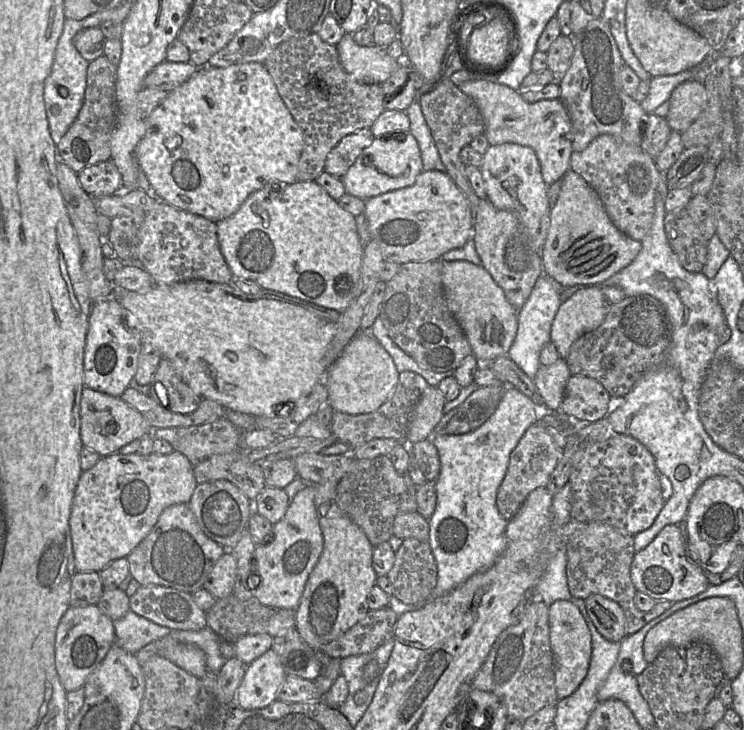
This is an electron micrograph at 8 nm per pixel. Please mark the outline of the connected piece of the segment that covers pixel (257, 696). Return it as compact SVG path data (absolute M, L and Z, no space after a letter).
M269 649L247 665L233 705L244 710L270 705L278 699L278 690L286 675L279 656Z

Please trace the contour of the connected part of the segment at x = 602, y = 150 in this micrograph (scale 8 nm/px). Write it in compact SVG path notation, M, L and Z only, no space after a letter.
M610 134L596 137L583 151L573 151L570 169L579 174L601 199L613 224L628 237L641 241L650 231L655 194L661 173L655 160L641 146L631 146Z

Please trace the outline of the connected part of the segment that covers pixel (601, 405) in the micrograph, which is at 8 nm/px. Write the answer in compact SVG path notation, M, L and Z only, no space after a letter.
M570 375L561 405L561 413L568 418L594 422L608 415L610 394L597 380Z

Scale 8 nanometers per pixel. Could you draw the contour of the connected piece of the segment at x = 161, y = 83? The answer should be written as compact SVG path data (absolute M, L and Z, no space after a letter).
M163 61L155 66L145 77L144 87L154 87L168 92L193 76L198 67L188 62Z

